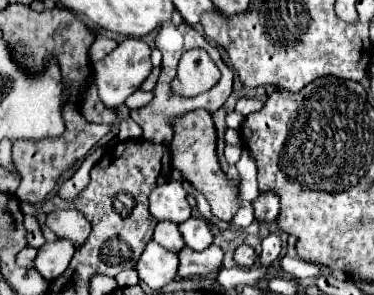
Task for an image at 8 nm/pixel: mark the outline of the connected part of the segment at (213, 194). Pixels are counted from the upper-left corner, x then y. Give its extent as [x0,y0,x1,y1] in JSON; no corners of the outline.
[168,109,240,221]

